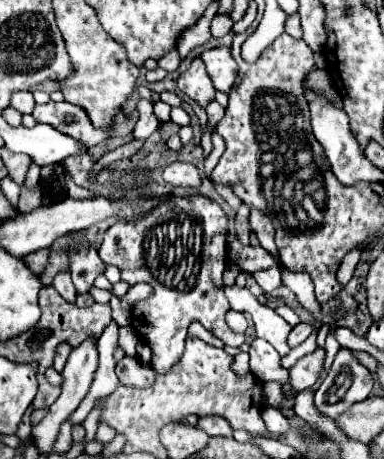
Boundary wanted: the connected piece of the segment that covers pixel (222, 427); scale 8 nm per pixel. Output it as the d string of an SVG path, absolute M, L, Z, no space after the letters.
M203 417L199 419L197 427L201 431L205 431L209 437L231 437L233 429L229 427L229 423L225 419L219 419L219 417Z

